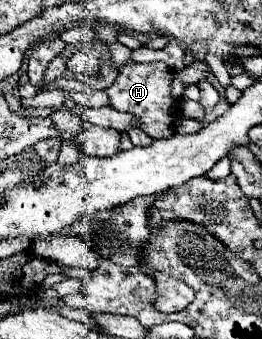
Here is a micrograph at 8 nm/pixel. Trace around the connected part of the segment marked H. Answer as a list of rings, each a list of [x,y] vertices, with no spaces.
[[[128,61],[124,67],[118,69],[118,77],[106,89],[106,93],[110,97],[110,105],[116,111],[134,115],[144,133],[148,133],[152,139],[162,139],[174,133],[174,123],[178,119],[178,99],[174,99],[170,91],[172,81],[174,81],[174,71],[160,61],[154,63]]]

